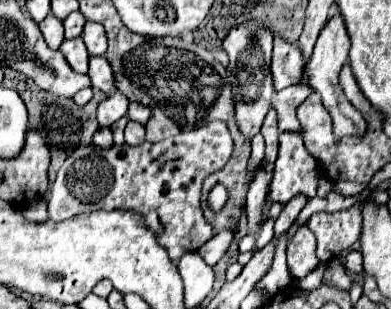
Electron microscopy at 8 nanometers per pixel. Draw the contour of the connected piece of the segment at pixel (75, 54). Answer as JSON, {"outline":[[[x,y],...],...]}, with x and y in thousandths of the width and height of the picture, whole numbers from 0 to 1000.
{"outline":[[[207,117],[192,123],[192,129],[161,129],[161,142],[151,149],[151,162],[166,175],[176,214],[182,214],[192,233],[207,233],[207,239],[223,233],[228,175],[223,175],[223,155],[217,155],[217,136],[212,136]]]}

